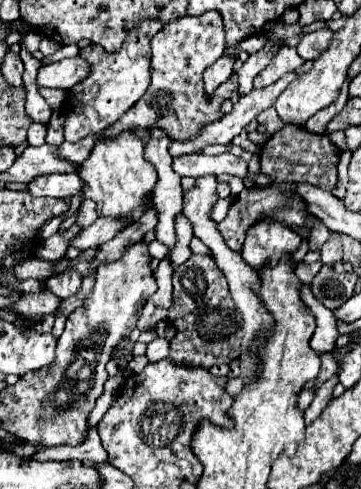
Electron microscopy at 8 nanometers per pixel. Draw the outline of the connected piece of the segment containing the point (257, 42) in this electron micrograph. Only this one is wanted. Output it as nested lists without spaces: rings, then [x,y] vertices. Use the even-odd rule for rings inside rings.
[[[255,34],[254,36],[250,36],[241,42],[237,55],[245,51],[249,54],[253,54],[256,50],[260,50],[264,44],[266,44],[267,38],[262,34]]]

